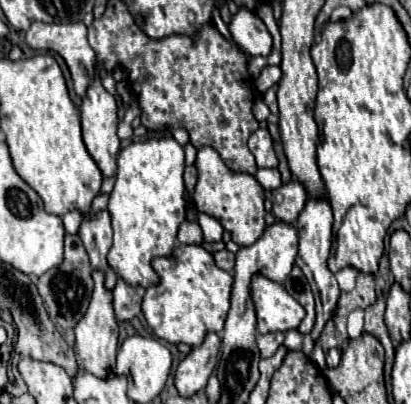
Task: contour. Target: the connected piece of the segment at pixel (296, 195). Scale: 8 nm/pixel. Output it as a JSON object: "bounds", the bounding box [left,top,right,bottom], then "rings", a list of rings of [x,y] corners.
{"bounds":[271,180,307,224],"rings":[[[291,180],[291,184],[281,184],[271,194],[273,194],[271,202],[273,202],[275,218],[287,224],[293,224],[305,206],[305,200],[307,200],[305,188],[297,180]]]}

